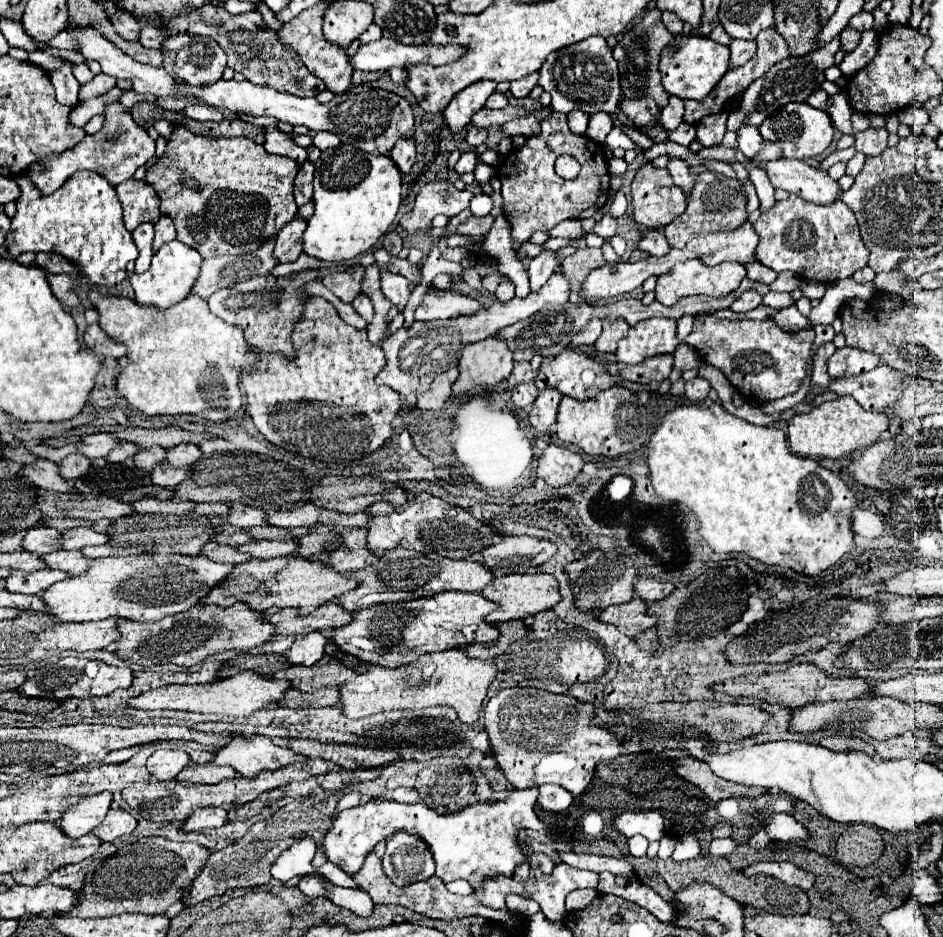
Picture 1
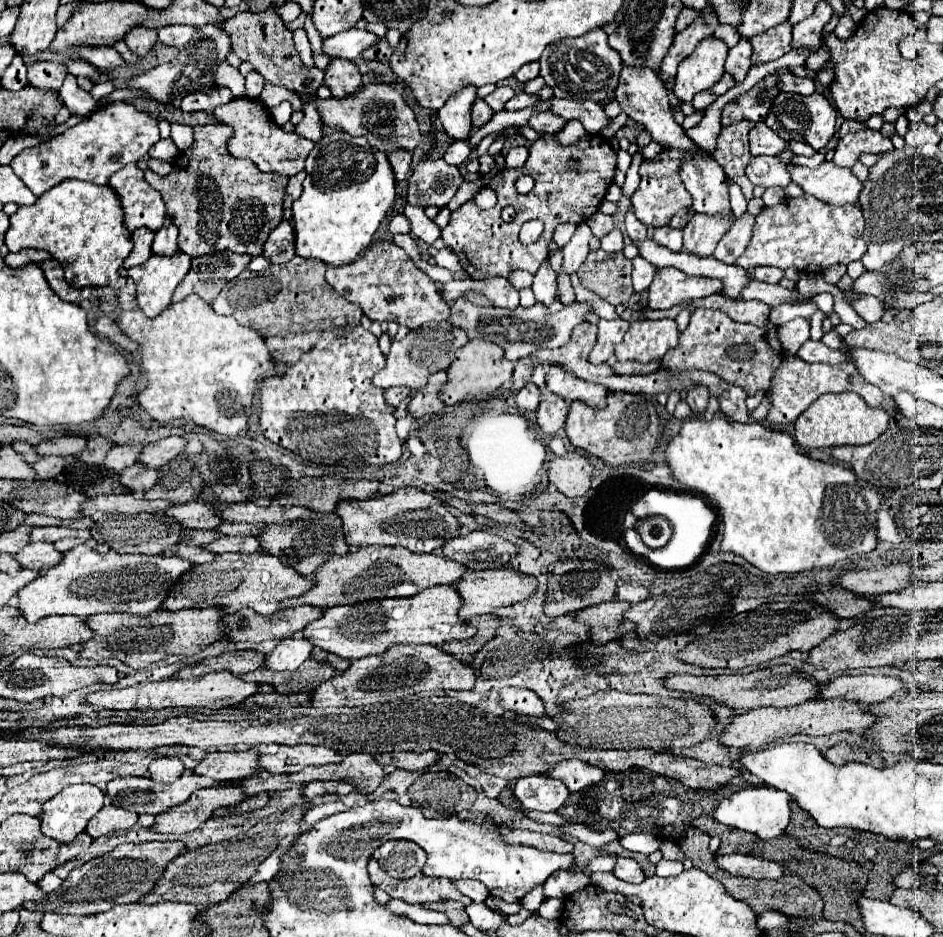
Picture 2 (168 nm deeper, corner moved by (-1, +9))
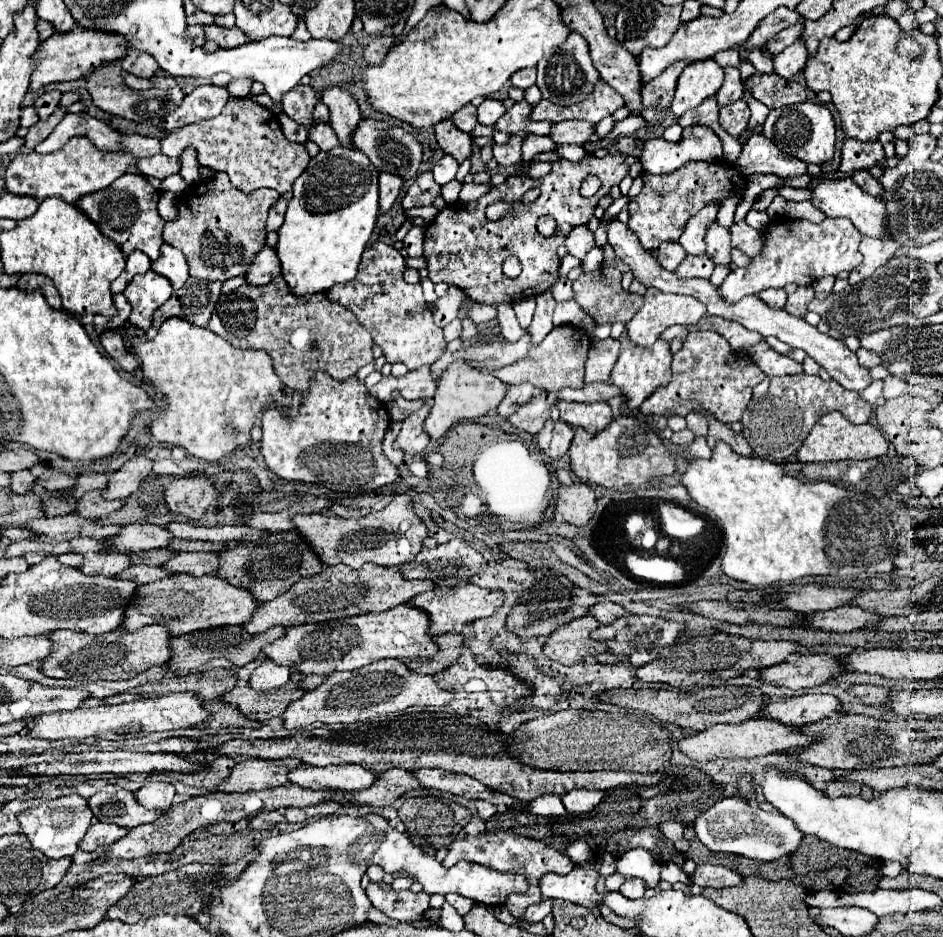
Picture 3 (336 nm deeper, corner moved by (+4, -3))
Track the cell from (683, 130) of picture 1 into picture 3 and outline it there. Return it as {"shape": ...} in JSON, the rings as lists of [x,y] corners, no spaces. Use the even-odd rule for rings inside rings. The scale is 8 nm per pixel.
{"shape":[[[737,100],[729,106],[721,106],[721,110],[719,110],[719,124],[733,138],[739,136],[739,132],[743,132],[747,128],[747,120],[749,120],[749,108],[745,108],[743,100]]]}

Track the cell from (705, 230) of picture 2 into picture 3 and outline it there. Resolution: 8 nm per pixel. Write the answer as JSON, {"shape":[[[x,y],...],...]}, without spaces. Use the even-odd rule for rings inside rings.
{"shape":[[[699,254],[699,256],[685,256],[685,260],[679,264],[679,268],[675,270],[679,276],[683,278],[709,278],[713,272],[715,264],[711,258],[707,258],[707,254]]]}

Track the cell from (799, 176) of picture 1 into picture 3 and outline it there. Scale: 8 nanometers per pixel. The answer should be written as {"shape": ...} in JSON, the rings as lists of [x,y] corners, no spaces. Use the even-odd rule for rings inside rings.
{"shape":[[[833,178],[833,180],[823,180],[815,184],[815,188],[811,188],[811,204],[829,218],[849,218],[855,224],[855,228],[865,236],[879,236],[879,238],[885,236],[883,234],[885,232],[883,200],[863,192],[851,178]]]}

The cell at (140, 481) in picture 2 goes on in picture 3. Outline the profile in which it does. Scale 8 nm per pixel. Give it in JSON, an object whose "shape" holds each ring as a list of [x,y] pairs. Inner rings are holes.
{"shape":[[[93,490],[87,492],[79,502],[77,502],[77,512],[85,518],[103,518],[119,508],[123,508],[125,500],[105,500],[103,498],[105,490]]]}

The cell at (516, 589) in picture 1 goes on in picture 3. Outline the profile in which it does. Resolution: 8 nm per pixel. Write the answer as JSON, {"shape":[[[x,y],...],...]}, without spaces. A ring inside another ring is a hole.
{"shape":[[[463,584],[463,586],[453,586],[453,588],[435,588],[429,592],[423,592],[409,604],[423,608],[431,616],[431,636],[439,636],[445,632],[453,632],[455,628],[463,624],[471,624],[479,618],[491,616],[493,612],[503,608],[503,592],[501,590],[485,590],[479,588],[477,584]]]}

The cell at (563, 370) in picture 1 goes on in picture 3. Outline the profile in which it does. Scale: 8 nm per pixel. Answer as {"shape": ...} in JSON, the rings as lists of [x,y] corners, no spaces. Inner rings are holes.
{"shape":[[[557,400],[557,410],[561,414],[561,420],[565,420],[571,426],[581,426],[591,434],[601,432],[611,420],[611,406],[607,402],[593,402],[593,404],[583,404],[583,402],[565,402]]]}

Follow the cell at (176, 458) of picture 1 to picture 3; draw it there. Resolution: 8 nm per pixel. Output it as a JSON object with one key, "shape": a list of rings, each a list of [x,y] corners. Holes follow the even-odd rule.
{"shape":[[[135,456],[127,460],[117,472],[109,476],[109,486],[105,490],[105,498],[127,498],[131,496],[139,484],[151,474],[153,460],[145,456]]]}

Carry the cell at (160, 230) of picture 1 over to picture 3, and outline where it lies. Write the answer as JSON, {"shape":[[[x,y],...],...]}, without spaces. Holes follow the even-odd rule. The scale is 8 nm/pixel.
{"shape":[[[171,244],[161,246],[161,254],[151,264],[151,268],[153,268],[153,272],[165,276],[173,284],[173,290],[181,288],[185,284],[185,280],[189,278],[189,270],[187,270],[187,262],[185,262],[183,252],[179,252]]]}

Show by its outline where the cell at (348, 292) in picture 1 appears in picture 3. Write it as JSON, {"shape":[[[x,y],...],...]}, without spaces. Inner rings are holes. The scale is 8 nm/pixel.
{"shape":[[[375,242],[367,246],[367,252],[363,252],[355,280],[331,288],[327,298],[349,308],[361,320],[361,326],[367,328],[373,342],[383,348],[387,362],[403,362],[409,370],[413,370],[433,364],[447,342],[443,330],[433,322],[433,312],[423,298],[421,284],[407,284],[403,280],[405,268],[403,256],[393,246]]]}

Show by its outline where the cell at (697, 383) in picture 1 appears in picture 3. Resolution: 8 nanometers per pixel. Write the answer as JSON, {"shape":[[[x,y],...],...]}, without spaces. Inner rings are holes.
{"shape":[[[689,412],[685,416],[687,420],[687,428],[695,434],[695,436],[707,436],[707,420],[699,414],[699,412]]]}

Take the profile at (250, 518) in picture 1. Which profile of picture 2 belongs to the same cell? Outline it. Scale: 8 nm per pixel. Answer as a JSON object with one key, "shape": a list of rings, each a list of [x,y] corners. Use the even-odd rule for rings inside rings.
{"shape":[[[188,502],[184,506],[172,506],[164,512],[166,518],[178,522],[182,528],[196,528],[196,530],[214,530],[216,526],[220,526],[222,520],[218,520],[214,514],[216,510],[202,502]]]}

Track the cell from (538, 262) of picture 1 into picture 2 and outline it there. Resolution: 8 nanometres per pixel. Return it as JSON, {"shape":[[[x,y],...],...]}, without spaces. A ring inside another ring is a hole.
{"shape":[[[548,260],[540,266],[540,270],[536,272],[534,276],[534,284],[532,284],[532,290],[536,294],[536,300],[544,306],[552,304],[558,294],[556,294],[556,272],[550,268]]]}

